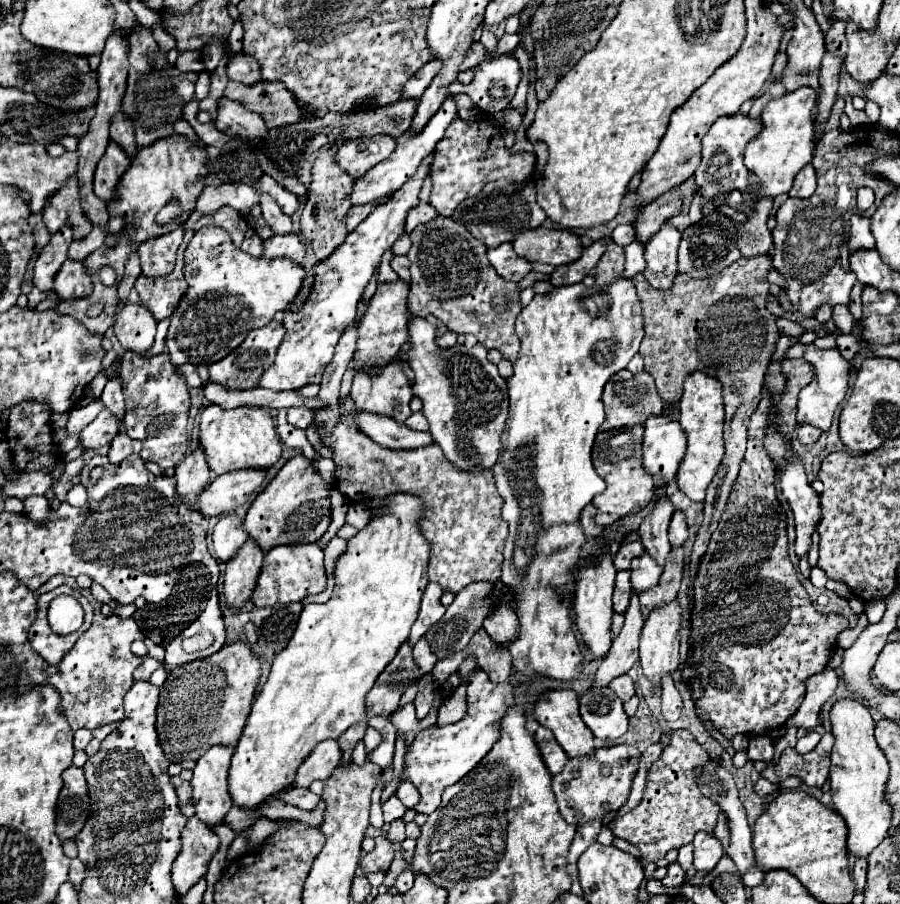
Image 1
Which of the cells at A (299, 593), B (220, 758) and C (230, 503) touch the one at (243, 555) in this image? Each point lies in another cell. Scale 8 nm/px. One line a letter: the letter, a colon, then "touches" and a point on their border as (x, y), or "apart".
A: touches (258, 576)
B: apart
C: apart

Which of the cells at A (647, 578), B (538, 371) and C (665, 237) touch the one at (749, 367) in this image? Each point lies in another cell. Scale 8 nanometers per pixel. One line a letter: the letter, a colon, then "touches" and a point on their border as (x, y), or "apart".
A: apart
B: touches (642, 313)
C: touches (655, 287)

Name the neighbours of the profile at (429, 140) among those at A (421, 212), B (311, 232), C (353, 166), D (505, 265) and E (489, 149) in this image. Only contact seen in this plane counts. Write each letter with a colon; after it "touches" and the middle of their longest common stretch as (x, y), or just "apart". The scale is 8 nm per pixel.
A: apart
B: touches (350, 194)
C: touches (379, 161)
D: apart
E: touches (444, 134)

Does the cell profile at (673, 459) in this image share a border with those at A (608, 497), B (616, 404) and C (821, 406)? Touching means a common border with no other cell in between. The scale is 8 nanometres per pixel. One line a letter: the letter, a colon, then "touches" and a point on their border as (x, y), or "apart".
A: touches (642, 454)
B: touches (651, 415)
C: apart

